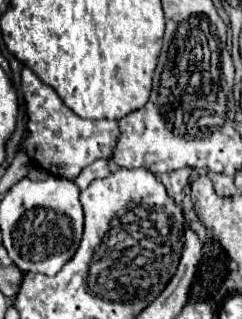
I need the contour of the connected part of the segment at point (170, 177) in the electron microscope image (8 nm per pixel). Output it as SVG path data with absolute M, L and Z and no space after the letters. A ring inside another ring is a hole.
M184 167L184 169L178 169L174 173L166 173L160 177L160 181L164 183L164 187L168 189L168 195L178 203L182 199L182 189L186 187L188 183L188 177L190 177L190 167Z

